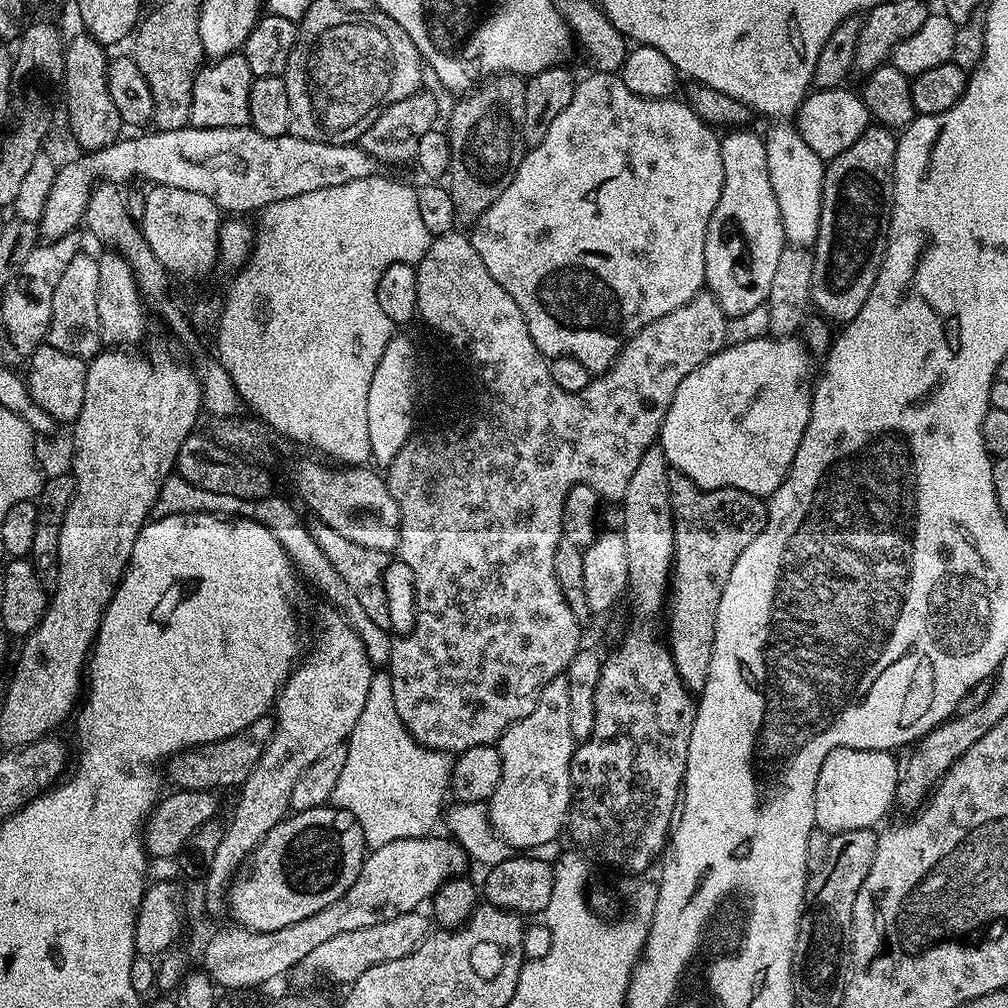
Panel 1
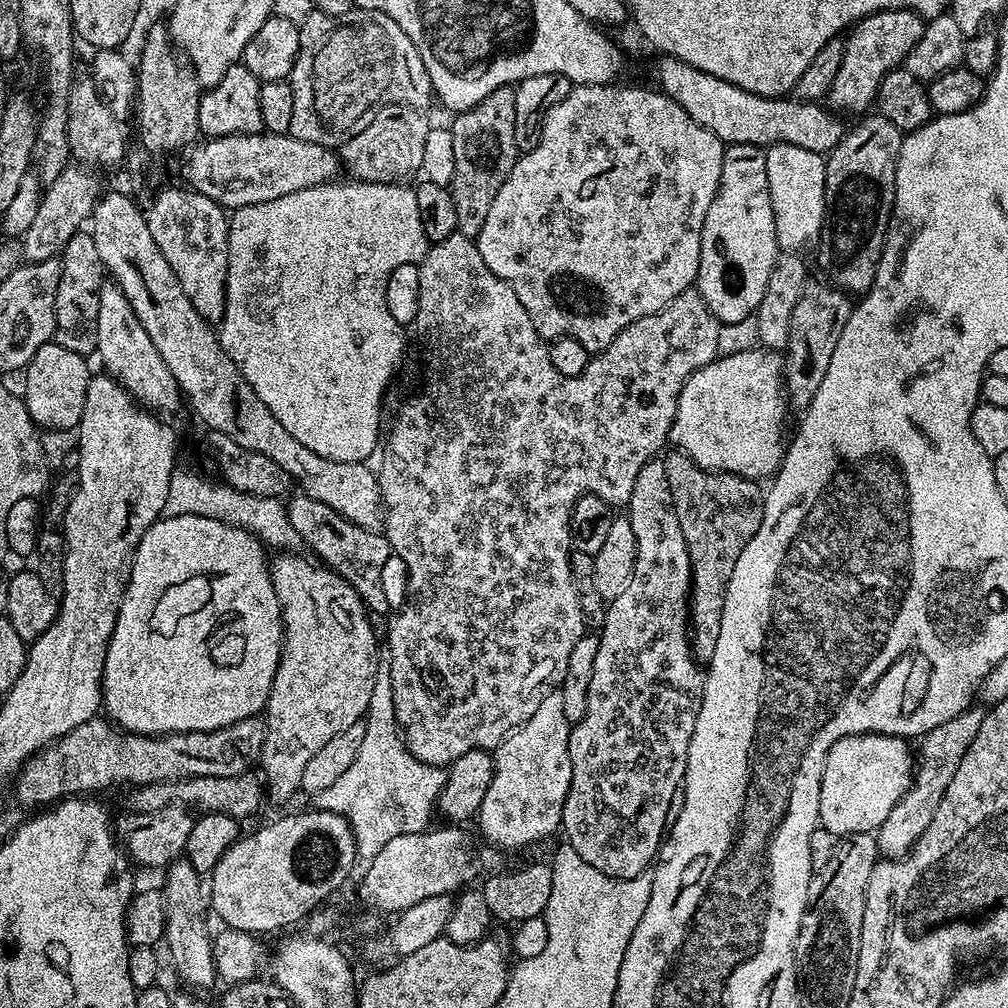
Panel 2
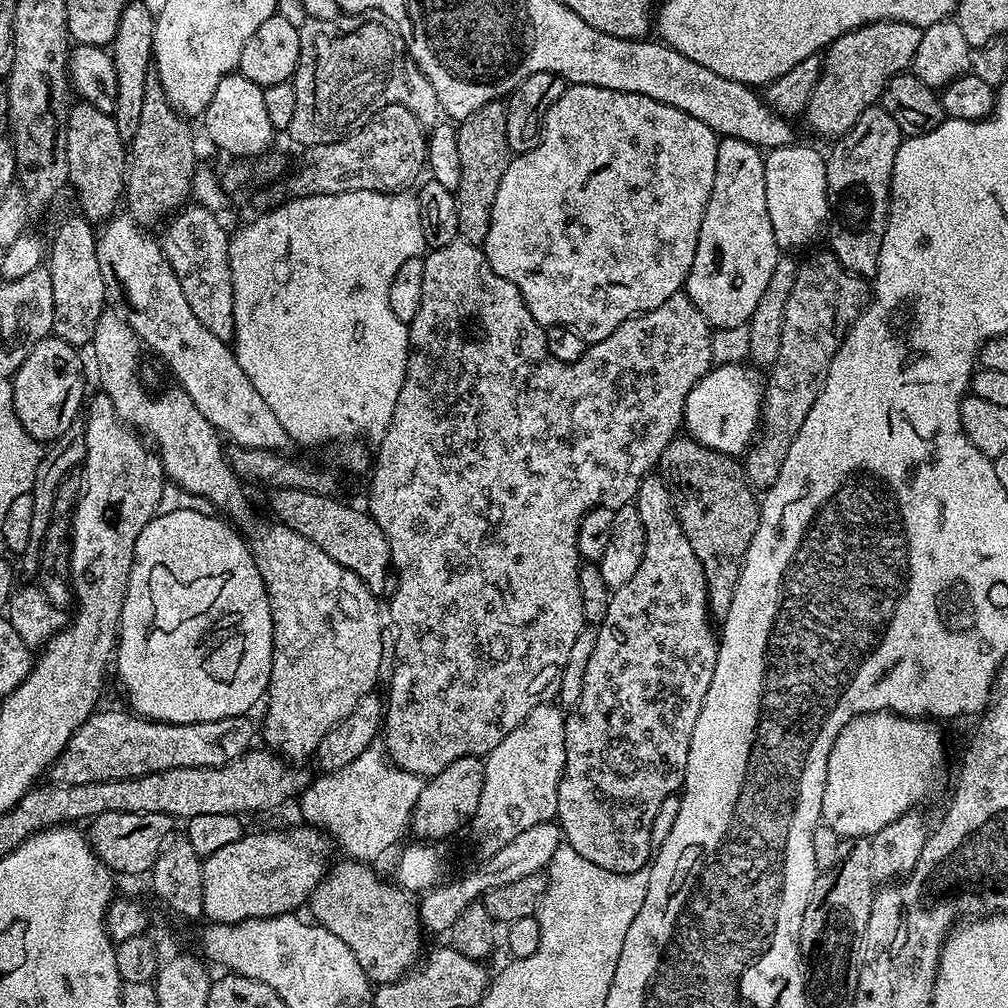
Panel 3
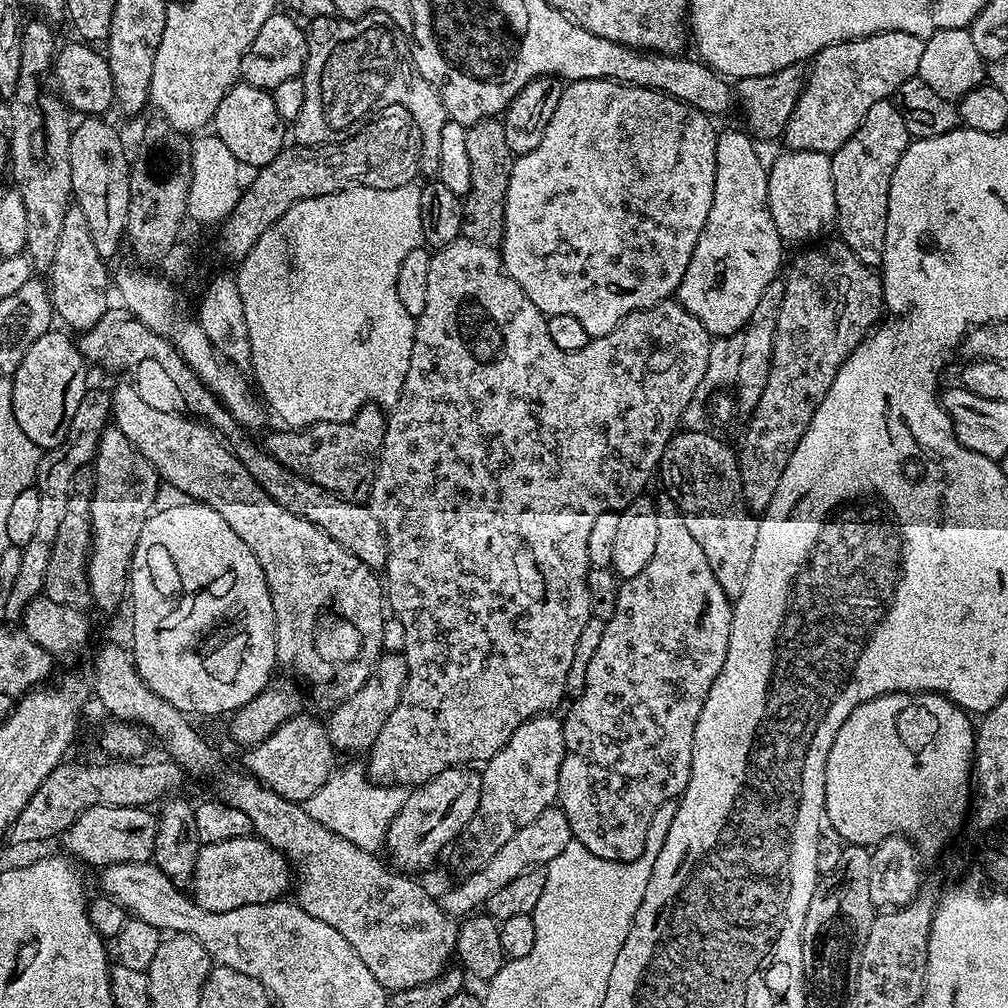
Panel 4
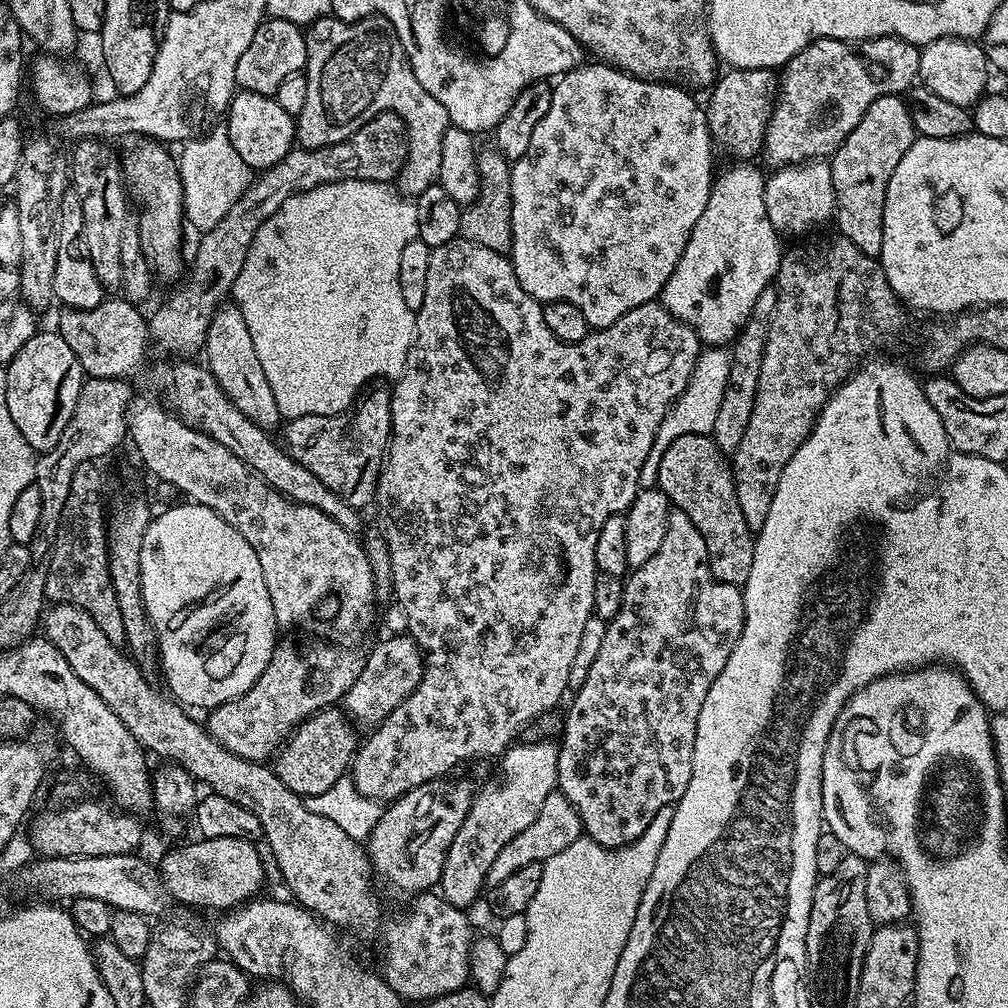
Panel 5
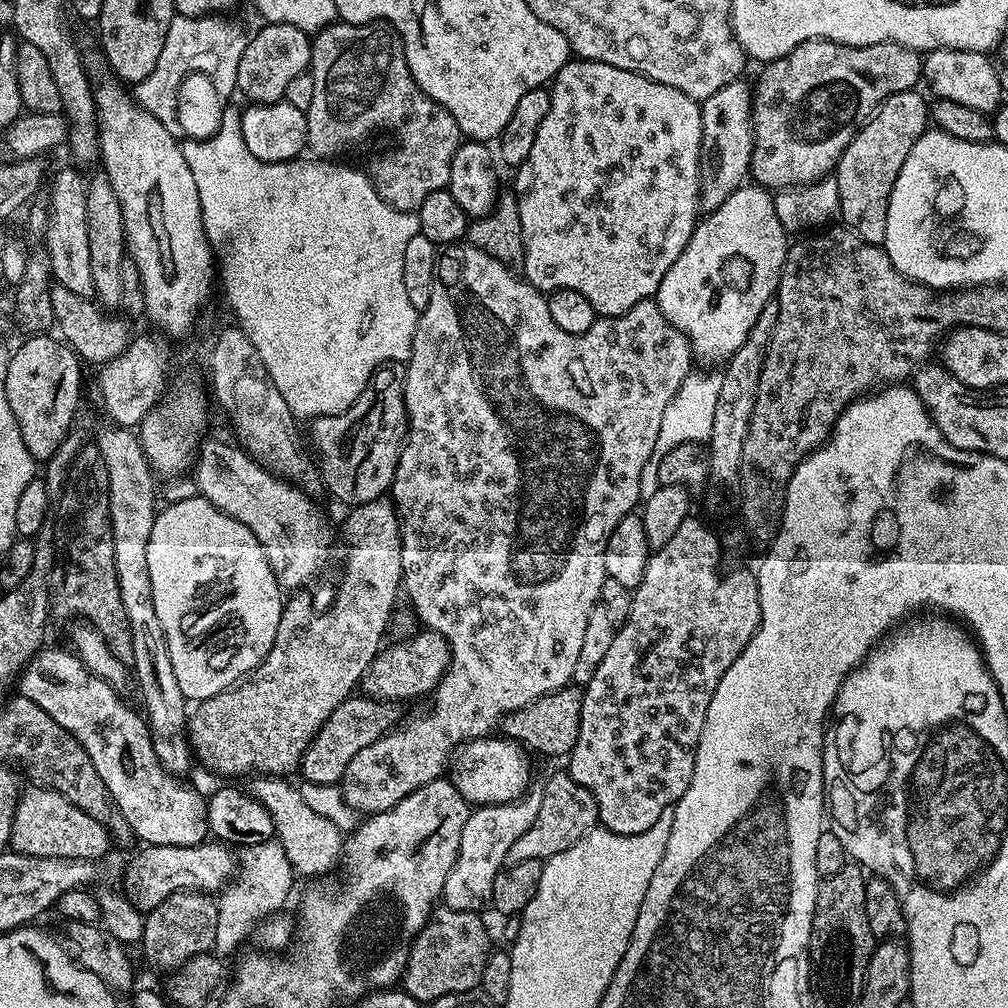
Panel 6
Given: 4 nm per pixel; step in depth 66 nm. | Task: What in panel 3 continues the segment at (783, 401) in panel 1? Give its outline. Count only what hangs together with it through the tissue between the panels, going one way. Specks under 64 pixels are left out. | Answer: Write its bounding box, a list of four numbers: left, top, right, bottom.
[683,363,764,457]

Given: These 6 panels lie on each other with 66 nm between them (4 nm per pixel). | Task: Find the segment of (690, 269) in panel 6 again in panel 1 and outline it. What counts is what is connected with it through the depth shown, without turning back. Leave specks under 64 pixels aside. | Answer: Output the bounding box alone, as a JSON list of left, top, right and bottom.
[704,130,786,318]

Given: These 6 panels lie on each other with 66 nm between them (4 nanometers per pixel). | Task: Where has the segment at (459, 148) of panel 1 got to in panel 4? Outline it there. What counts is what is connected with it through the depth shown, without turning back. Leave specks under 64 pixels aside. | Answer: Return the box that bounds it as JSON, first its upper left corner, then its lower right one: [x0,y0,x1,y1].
[461,119,514,245]

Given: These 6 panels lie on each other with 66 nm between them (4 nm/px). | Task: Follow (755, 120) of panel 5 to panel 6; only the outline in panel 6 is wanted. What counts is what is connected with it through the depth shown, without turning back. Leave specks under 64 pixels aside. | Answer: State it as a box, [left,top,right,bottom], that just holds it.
[700,78,753,212]

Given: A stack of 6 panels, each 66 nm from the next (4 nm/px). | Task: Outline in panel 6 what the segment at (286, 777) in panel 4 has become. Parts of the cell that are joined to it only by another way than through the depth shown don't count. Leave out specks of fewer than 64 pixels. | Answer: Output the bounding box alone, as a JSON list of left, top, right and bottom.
[299,694,400,785]

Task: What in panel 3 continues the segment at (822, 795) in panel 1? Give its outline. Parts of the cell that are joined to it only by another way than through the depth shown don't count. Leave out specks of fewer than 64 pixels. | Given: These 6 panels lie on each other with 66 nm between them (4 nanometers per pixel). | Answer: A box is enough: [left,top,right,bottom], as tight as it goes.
[820,712,944,838]

